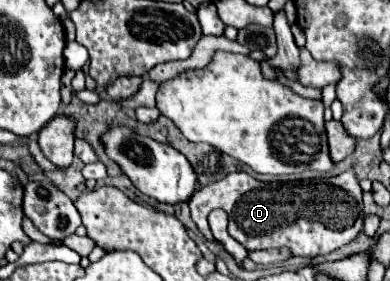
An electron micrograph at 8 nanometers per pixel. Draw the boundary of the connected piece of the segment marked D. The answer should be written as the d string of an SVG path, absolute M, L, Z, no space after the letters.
M354 169L326 179L304 179L290 183L262 183L248 173L228 173L224 179L204 185L190 197L192 221L208 239L208 213L212 209L224 209L228 213L230 235L248 251L288 247L294 255L326 255L346 243L350 243L364 223L362 213L362 189Z

